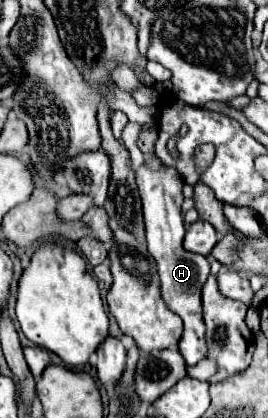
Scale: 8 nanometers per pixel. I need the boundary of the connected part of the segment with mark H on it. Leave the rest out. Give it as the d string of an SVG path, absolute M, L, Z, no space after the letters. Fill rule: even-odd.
M145 165L137 171L137 187L143 201L143 217L145 217L145 233L149 253L157 263L157 273L161 279L161 293L171 311L175 311L183 319L183 335L179 339L179 353L183 355L187 365L195 365L205 359L205 323L201 317L201 289L209 275L209 263L203 255L193 255L183 249L181 241L185 235L183 215L181 215L181 177L175 169L165 167L163 173L153 173Z

